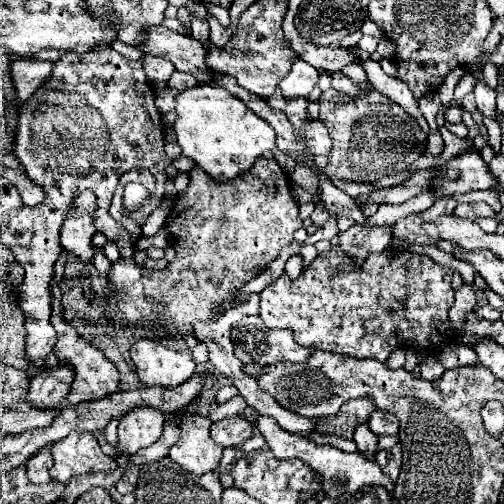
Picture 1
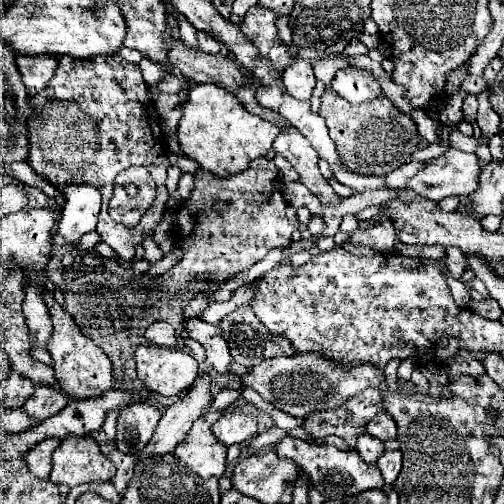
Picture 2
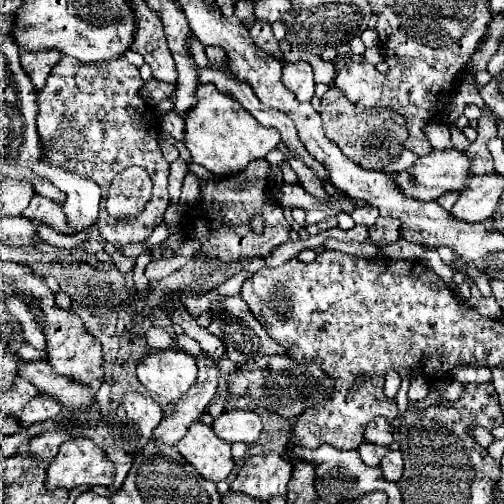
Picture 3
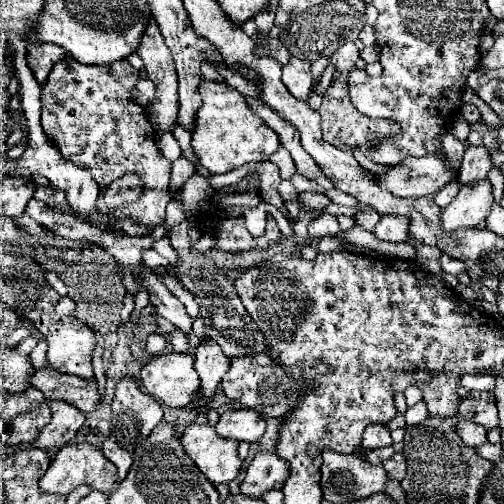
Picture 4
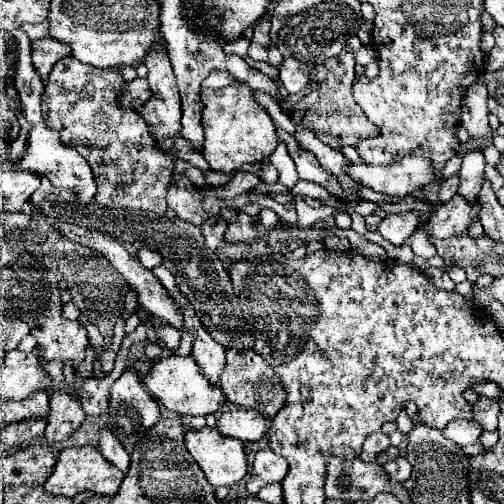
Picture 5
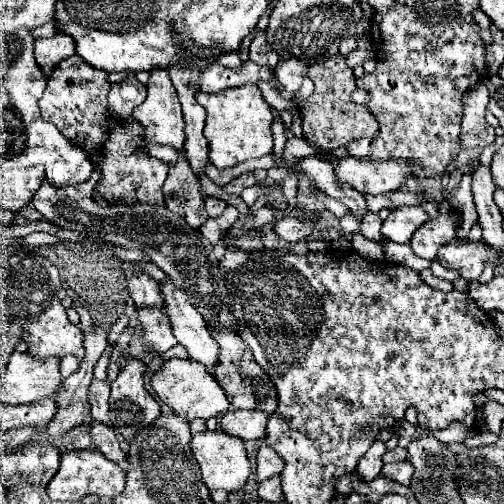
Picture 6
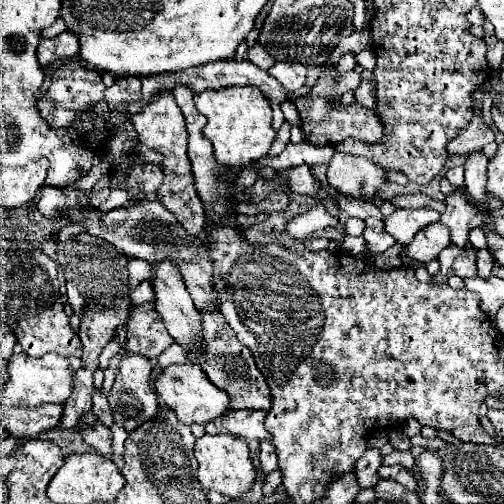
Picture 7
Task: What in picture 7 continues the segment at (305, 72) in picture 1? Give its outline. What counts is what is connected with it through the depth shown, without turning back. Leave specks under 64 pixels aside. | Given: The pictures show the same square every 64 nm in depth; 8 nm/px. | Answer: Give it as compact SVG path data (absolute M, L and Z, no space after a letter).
M276 62L268 70L288 92L296 92L298 88L304 86L306 78L306 66L298 62Z

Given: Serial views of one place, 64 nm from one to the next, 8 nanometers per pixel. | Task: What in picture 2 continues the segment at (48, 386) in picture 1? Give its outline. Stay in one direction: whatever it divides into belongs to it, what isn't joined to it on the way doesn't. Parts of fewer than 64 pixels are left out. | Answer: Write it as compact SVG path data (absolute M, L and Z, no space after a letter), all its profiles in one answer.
M34 384L34 394L26 400L24 410L34 418L48 418L60 412L68 404L68 398L62 394L58 386L50 384Z

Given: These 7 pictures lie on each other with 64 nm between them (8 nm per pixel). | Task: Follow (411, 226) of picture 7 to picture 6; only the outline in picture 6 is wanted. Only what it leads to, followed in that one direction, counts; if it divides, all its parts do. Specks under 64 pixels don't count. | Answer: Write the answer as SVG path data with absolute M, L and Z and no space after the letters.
M424 202L422 206L402 206L396 208L388 214L388 218L382 222L382 236L392 240L392 242L400 242L400 244L408 244L412 234L430 218L436 218L438 208L432 202Z

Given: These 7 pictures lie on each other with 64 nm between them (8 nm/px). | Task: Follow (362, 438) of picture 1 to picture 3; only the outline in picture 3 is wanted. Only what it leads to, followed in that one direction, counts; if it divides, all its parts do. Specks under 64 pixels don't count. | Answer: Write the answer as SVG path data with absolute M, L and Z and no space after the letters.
M362 442L360 448L358 448L360 458L362 458L364 463L368 466L378 466L380 464L380 458L389 450L389 447L368 444L368 442Z

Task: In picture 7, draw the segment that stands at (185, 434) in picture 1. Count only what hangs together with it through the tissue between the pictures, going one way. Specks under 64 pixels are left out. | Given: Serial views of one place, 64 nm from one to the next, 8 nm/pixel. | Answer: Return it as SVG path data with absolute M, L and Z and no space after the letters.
M204 434L194 444L194 456L200 464L198 466L198 480L206 490L216 490L216 492L222 492L230 498L236 498L236 496L244 494L246 490L250 490L250 486L256 478L254 464L248 456L248 446L230 434L214 434L214 436Z

